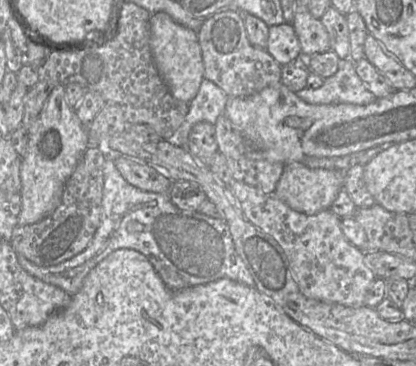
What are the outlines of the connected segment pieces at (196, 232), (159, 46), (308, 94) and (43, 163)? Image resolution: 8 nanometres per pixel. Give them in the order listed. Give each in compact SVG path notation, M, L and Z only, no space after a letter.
M106 158L103 171L102 217L91 243L80 254L53 266L40 265L24 255L18 255L20 264L31 275L74 295L102 260L117 249L132 248L150 260L164 284L173 291L223 278L255 288L254 279L236 251L224 220L197 210L178 208L171 201L169 189L156 193L133 186L122 176L111 158Z
M155 12L150 18L150 46L155 65L171 94L180 101L190 102L205 78L197 33L176 22L168 14Z
M342 59L337 72L325 78L319 88L305 87L297 92L299 98L310 104L356 104L373 103L377 97L370 92L355 71L356 61Z
M58 85L52 90L30 135L21 163L22 206L18 225L37 223L59 206L66 181L89 148L87 125L77 117L74 107L69 107L65 92L65 85Z

